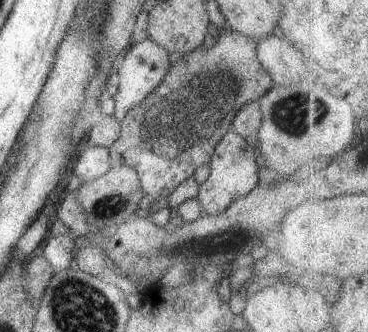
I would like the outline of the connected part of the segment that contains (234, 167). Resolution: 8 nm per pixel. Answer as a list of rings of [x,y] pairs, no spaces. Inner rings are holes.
[[[232,131],[227,132],[218,141],[215,151],[210,159],[210,175],[208,179],[198,186],[198,204],[202,214],[223,213],[235,200],[248,194],[250,190],[257,187],[258,167],[254,162],[256,150],[250,148],[245,139],[236,135]]]

